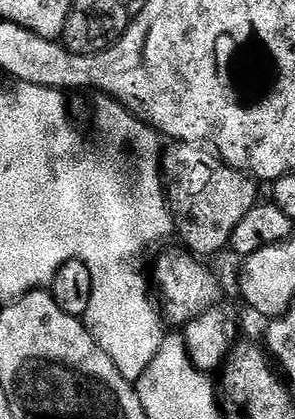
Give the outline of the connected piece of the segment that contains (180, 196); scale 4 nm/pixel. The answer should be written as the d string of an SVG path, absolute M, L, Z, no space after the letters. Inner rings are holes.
M179 141L170 146L170 149L168 146L164 150L161 158L161 171L167 194L167 204L170 213L173 214L173 227L176 236L181 236L181 241L185 244L182 246L188 252L201 259L210 259L209 257L215 256L216 253L230 248L229 240L235 235L235 229L239 227L243 217L253 209L256 203L258 182L249 174L241 172L240 169L232 169L220 157L200 144Z

